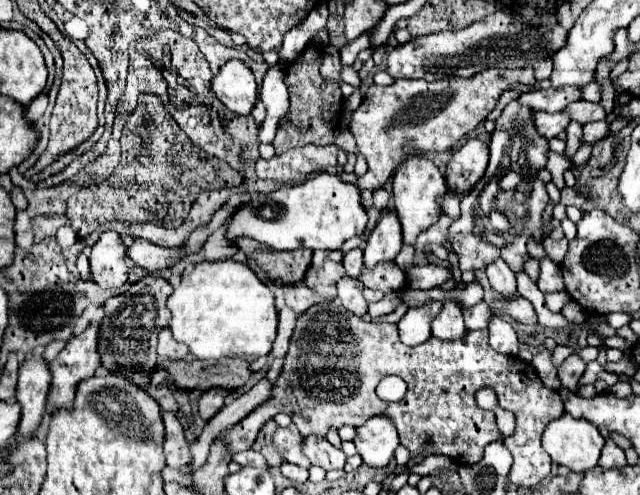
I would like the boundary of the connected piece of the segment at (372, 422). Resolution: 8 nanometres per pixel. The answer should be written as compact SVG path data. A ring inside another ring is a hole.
M386 414L368 418L360 428L356 428L352 442L356 444L356 450L362 456L364 464L372 468L384 468L400 444L398 432Z

